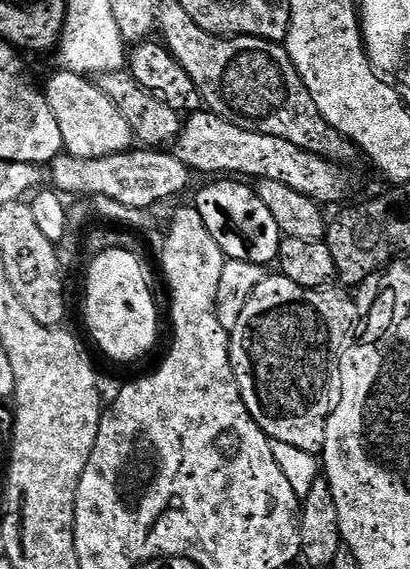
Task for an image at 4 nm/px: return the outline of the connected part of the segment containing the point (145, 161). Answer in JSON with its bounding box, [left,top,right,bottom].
[49,149,193,208]

